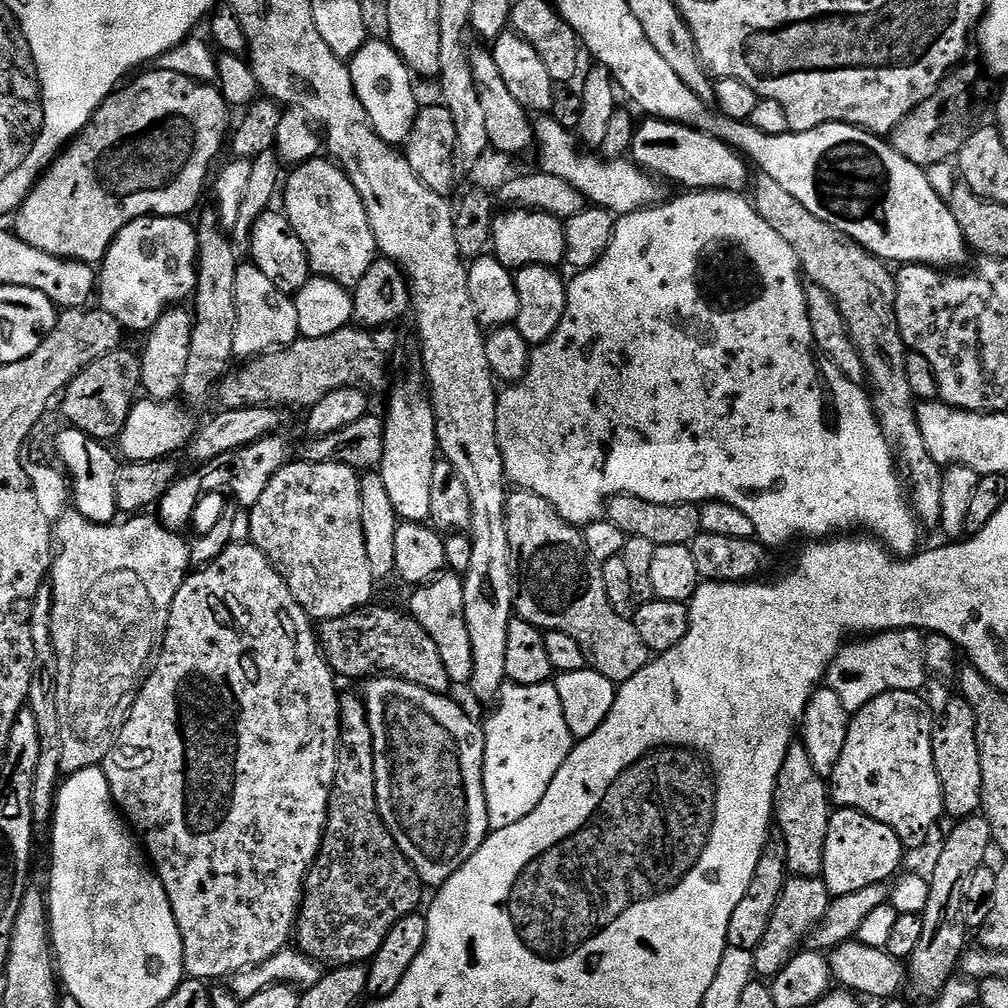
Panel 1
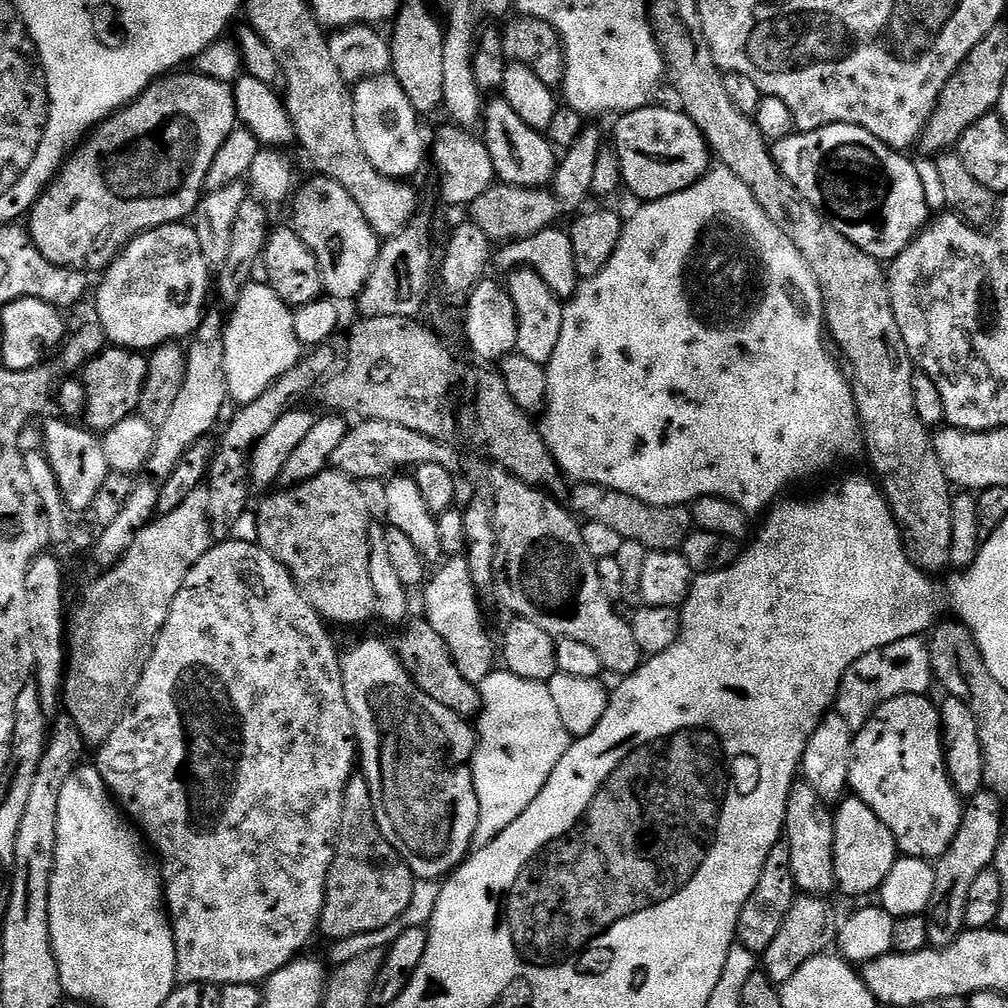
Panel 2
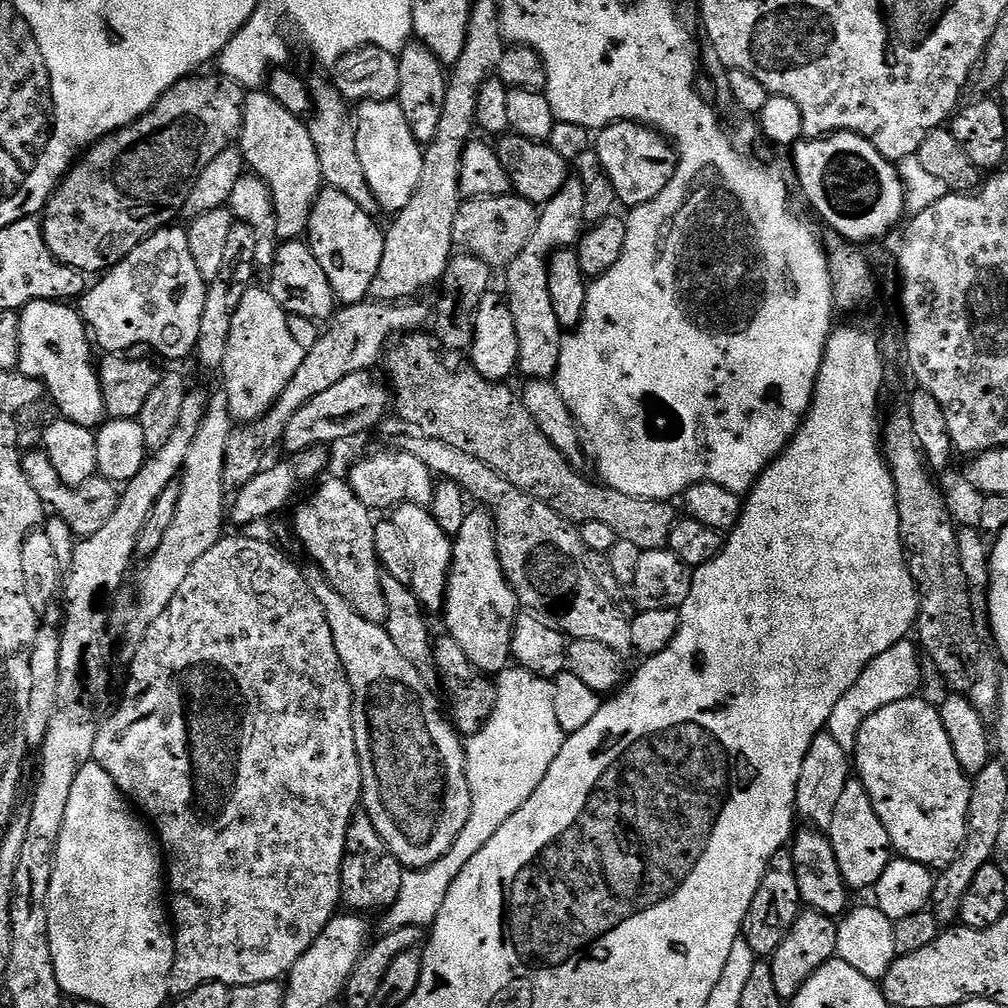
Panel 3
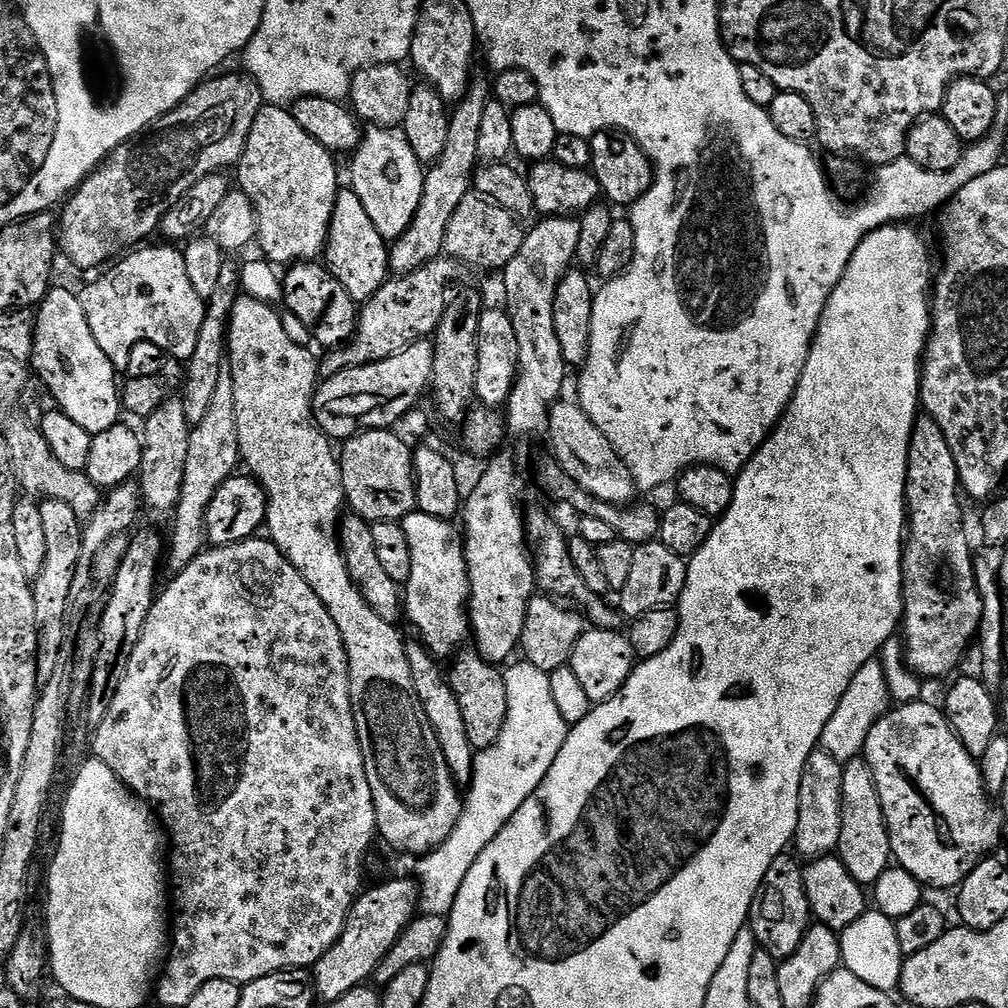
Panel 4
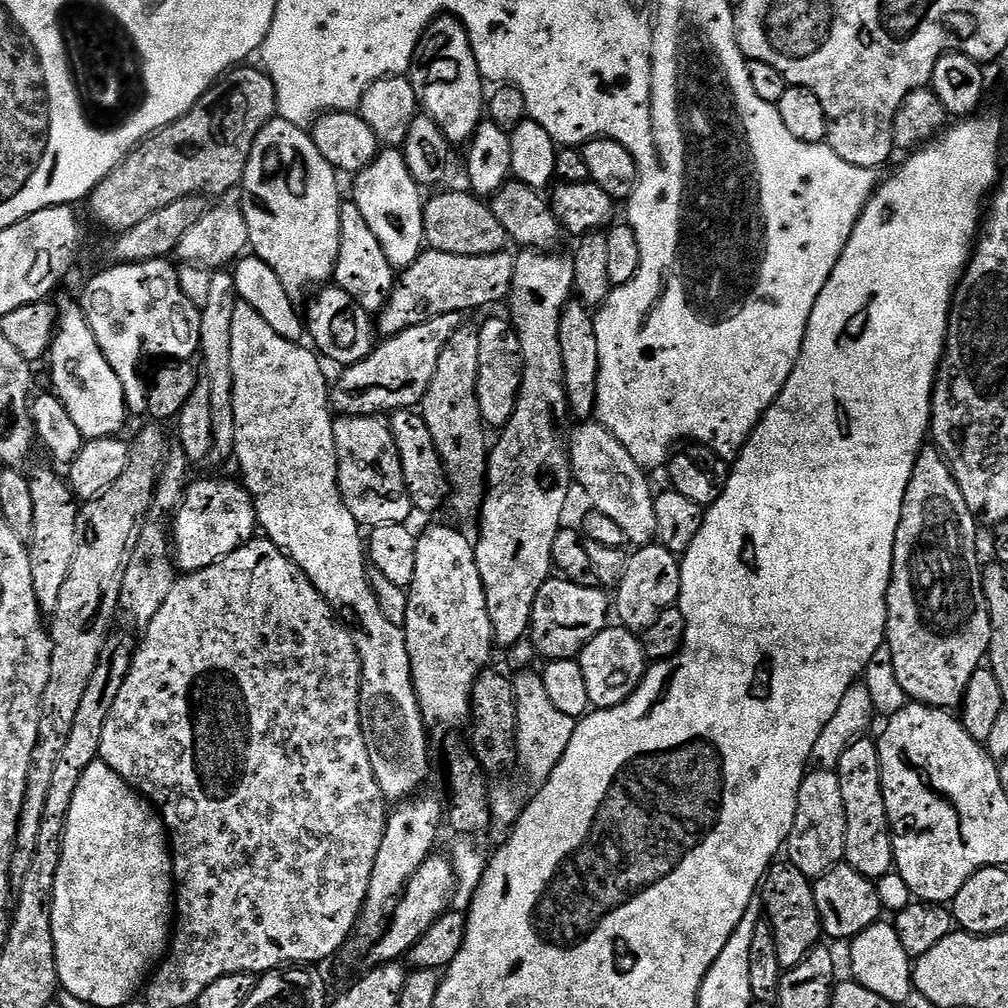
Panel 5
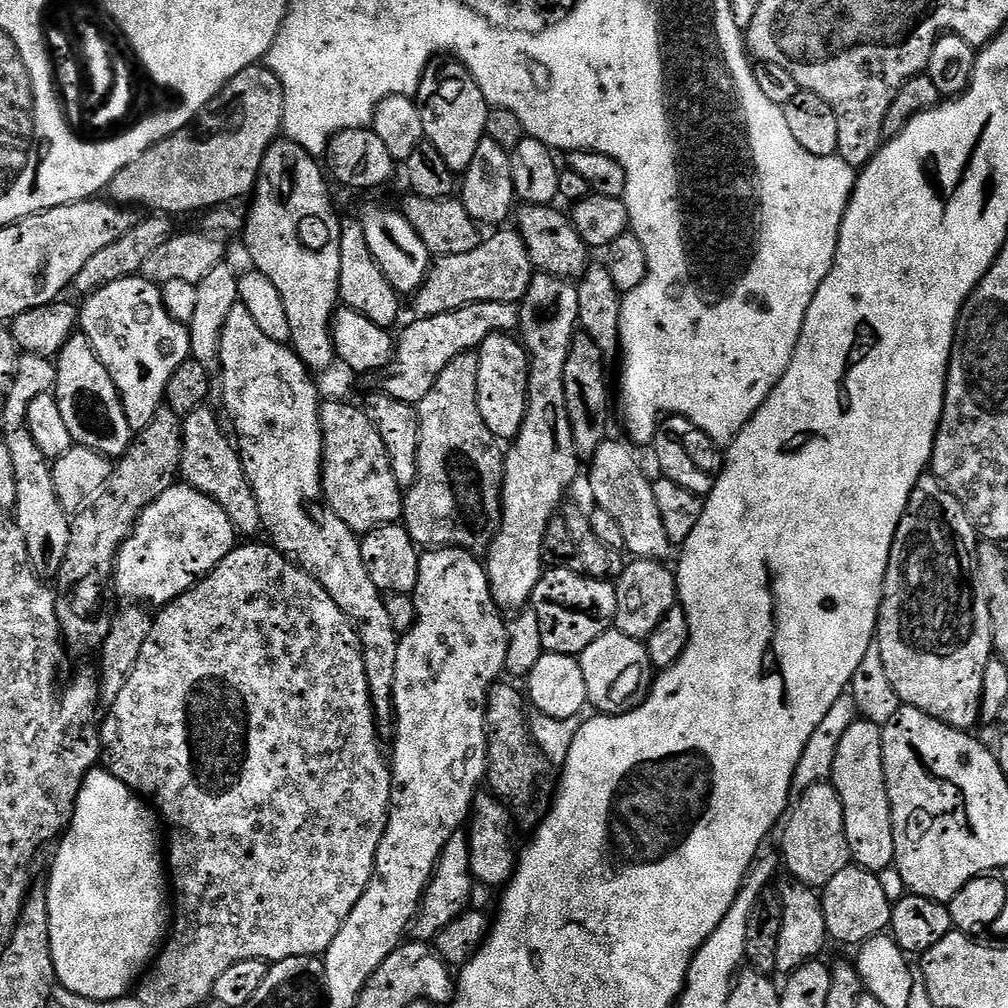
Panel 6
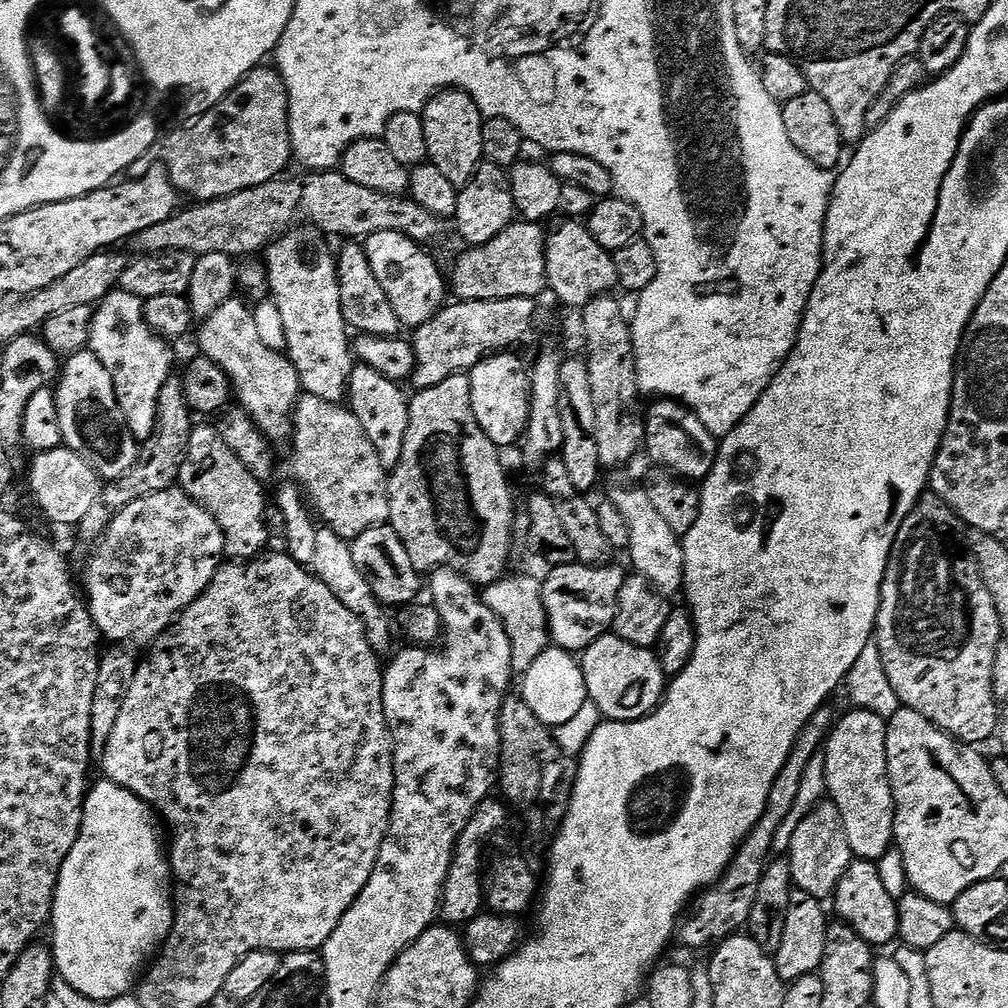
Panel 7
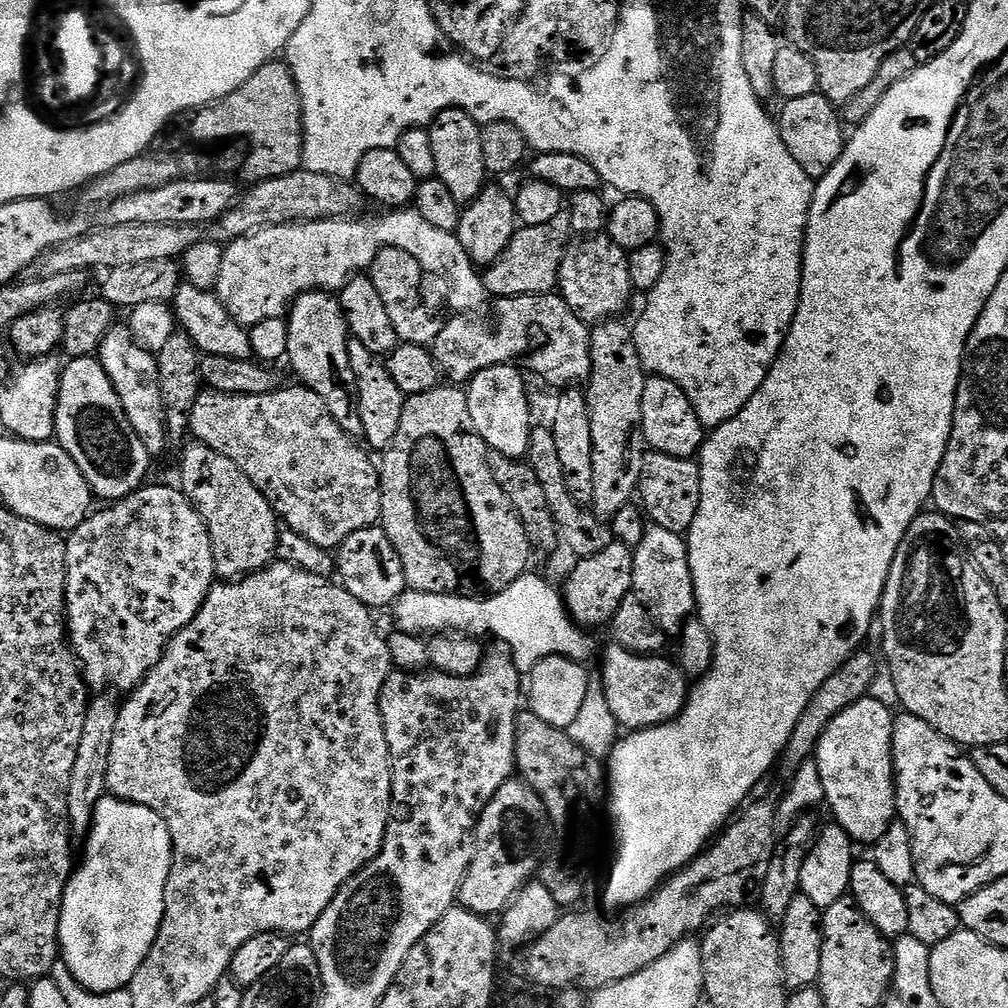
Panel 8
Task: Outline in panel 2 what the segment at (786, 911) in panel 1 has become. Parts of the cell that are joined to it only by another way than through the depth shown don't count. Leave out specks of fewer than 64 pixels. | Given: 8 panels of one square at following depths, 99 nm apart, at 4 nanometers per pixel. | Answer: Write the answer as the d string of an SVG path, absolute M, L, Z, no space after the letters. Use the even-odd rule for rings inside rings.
M797 895L796 901L790 906L790 914L786 914L786 922L782 922L782 930L774 937L774 942L766 946L762 953L762 970L777 986L790 982L790 978L810 962L810 958L825 955L828 948L837 943L838 920L836 912L828 905L829 901L822 896Z

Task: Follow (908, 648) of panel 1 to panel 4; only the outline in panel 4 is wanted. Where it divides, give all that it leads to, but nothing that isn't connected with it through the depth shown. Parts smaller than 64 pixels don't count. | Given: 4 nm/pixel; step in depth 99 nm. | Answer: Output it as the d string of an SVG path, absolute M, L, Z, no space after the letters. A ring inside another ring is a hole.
M879 659L866 662L858 674L854 674L854 682L842 694L842 702L838 702L838 710L834 710L834 718L826 722L826 730L822 730L819 747L842 765L849 764L863 753L868 732L890 711L893 698L888 692L886 674Z

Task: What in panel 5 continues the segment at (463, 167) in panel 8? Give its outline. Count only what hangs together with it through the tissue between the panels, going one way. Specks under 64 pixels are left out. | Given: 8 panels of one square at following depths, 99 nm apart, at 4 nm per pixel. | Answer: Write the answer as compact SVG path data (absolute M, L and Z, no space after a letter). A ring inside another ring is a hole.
M451 14L433 20L416 46L410 79L423 115L429 116L454 146L467 145L486 116L486 81L478 70L472 43L461 20Z

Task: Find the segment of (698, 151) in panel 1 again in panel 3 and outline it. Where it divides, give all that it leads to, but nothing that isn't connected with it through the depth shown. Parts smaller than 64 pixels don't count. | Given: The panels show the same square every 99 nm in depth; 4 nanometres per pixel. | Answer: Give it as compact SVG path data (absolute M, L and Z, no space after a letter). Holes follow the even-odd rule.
M617 120L599 129L594 136L594 156L595 152L604 167L603 175L614 186L617 201L628 210L658 198L676 173L678 157L672 141L664 133L635 120Z

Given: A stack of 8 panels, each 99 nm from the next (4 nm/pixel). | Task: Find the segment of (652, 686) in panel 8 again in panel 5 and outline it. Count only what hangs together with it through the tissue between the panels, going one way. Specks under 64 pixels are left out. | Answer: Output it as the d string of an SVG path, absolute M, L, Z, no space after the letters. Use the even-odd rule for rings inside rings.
M623 626L603 628L579 654L582 678L586 678L588 703L593 709L613 708L628 700L644 679L646 661L640 637ZM616 627L616 628L615 628Z

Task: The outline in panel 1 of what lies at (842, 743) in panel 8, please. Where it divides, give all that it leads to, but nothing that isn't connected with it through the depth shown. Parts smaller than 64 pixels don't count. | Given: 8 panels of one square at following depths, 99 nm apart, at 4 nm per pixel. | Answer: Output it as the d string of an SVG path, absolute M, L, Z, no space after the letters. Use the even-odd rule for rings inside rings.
M837 807L832 813L826 834L822 879L834 898L855 894L858 890L866 890L868 886L888 884L901 871L900 859L904 855L906 849L890 826L882 826L882 822L853 808Z

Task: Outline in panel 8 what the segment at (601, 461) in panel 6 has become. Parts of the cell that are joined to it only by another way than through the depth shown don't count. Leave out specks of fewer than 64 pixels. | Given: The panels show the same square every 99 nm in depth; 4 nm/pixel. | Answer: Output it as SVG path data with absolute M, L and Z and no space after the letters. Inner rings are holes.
M652 524L642 538L642 546L632 553L634 558L633 589L652 609L652 617L658 626L669 634L679 633L693 613L696 612L694 578L690 574L688 546L679 532L671 532L662 526Z

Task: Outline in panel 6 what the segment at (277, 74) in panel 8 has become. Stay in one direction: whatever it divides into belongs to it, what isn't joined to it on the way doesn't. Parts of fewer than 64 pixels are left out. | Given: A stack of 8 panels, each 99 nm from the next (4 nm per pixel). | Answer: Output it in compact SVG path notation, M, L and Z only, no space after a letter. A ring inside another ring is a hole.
M253 66L253 67L247 68L246 70L242 70L242 74L238 74L236 77L234 77L234 79L232 79L232 81L229 82L229 84L226 85L226 87L224 87L221 90L221 92L219 92L216 95L216 97L212 99L209 102L209 104L207 104L207 106L200 111L200 115L197 116L196 119L193 120L192 123L188 125L188 127L183 128L182 130L178 130L170 138L166 138L162 142L158 142L153 148L143 152L143 154L141 154L140 157L137 158L137 160L135 160L134 162L130 162L130 166L126 166L122 170L118 170L118 174L114 174L114 178L108 184L108 187L106 189L107 195L111 197L111 199L115 201L117 205L137 206L136 204L141 204L142 207L148 208L144 210L151 210L153 213L156 213L156 214L173 214L172 212L200 212L200 211L201 211L200 213L203 213L205 210L211 210L211 209L218 208L221 206L228 206L228 205L231 205L233 202L240 202L240 199L242 199L244 195L245 195L244 196L244 199L245 199L245 197L247 197L249 193L251 193L253 189L255 189L256 179L258 178L258 174L260 173L260 167L262 166L262 158L266 158L266 150L281 135L283 126L284 126L284 91L282 90L282 82L278 82L278 78L266 66Z

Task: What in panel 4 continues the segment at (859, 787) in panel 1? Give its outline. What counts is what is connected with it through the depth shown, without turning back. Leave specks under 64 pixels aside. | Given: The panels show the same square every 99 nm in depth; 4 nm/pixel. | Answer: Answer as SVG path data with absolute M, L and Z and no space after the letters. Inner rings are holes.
M901 703L899 706L893 707L879 722L874 725L868 732L868 737L864 743L862 753L863 759L867 760L870 770L874 774L874 782L878 786L878 798L882 802L882 810L886 818L886 826L888 827L888 837L892 843L892 854L895 863L899 867L905 868L918 883L925 889L931 888L952 888L955 889L970 874L970 870L974 870L974 866L978 866L980 861L985 859L1000 844L1000 824L996 821L996 812L992 809L993 801L990 799L986 789L984 789L984 779L980 773L980 766L977 757L972 756L966 750L966 746L962 746L962 742L954 734L954 730L948 724L948 717L944 715L939 707L936 708L932 704L917 703Z

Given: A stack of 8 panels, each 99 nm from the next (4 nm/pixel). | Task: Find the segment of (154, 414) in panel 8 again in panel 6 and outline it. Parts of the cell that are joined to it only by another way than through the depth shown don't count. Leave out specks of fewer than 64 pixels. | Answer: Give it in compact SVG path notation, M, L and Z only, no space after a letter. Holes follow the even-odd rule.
M142 274L127 276L118 282L110 282L96 292L87 293L83 297L84 305L79 305L79 331L86 337L98 354L102 366L106 366L106 374L114 382L116 392L126 414L126 422L133 433L146 430L150 422L154 422L154 414L165 403L170 378L182 366L182 362L190 359L190 334L188 325L178 322L168 313L162 302L161 285L147 280Z

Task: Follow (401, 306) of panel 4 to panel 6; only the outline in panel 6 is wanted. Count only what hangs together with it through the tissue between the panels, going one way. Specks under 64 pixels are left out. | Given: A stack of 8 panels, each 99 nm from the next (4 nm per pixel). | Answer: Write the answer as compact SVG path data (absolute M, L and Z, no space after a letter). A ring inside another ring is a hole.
M496 230L477 248L466 254L438 256L431 261L424 284L414 293L417 317L437 316L478 302L516 304L524 299L534 275L530 254L519 232Z

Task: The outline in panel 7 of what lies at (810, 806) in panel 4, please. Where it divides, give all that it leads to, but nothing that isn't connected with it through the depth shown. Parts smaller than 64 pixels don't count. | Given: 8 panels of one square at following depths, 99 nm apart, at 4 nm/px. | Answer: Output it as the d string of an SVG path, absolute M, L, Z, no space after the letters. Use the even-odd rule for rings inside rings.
M831 800L821 801L812 812L798 824L791 838L788 861L791 866L793 885L801 892L828 899L835 893L838 882L849 868L854 857L847 841L846 826L842 816Z

